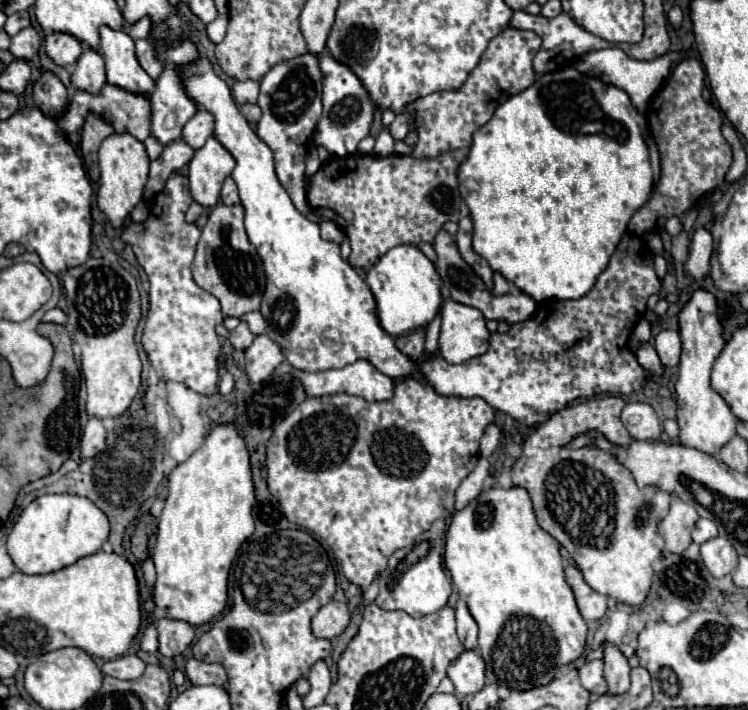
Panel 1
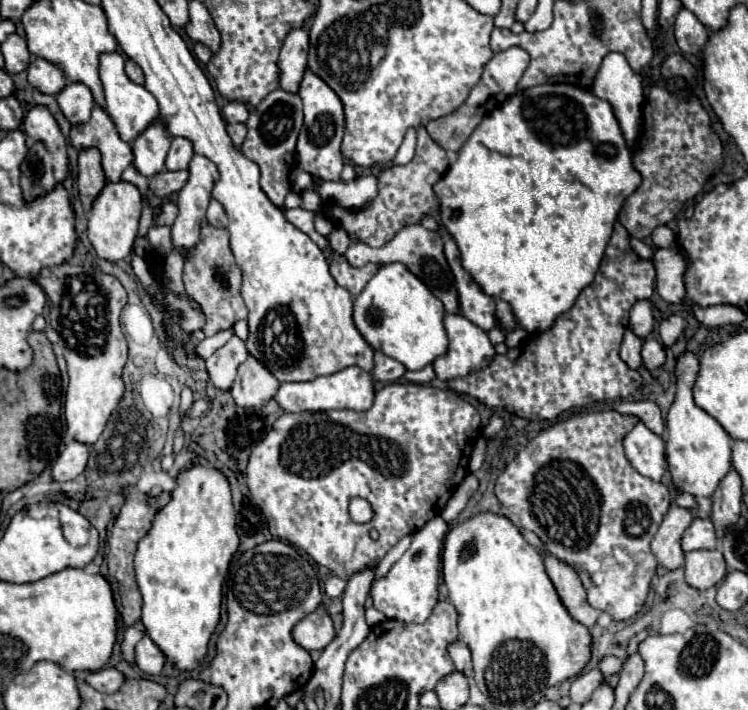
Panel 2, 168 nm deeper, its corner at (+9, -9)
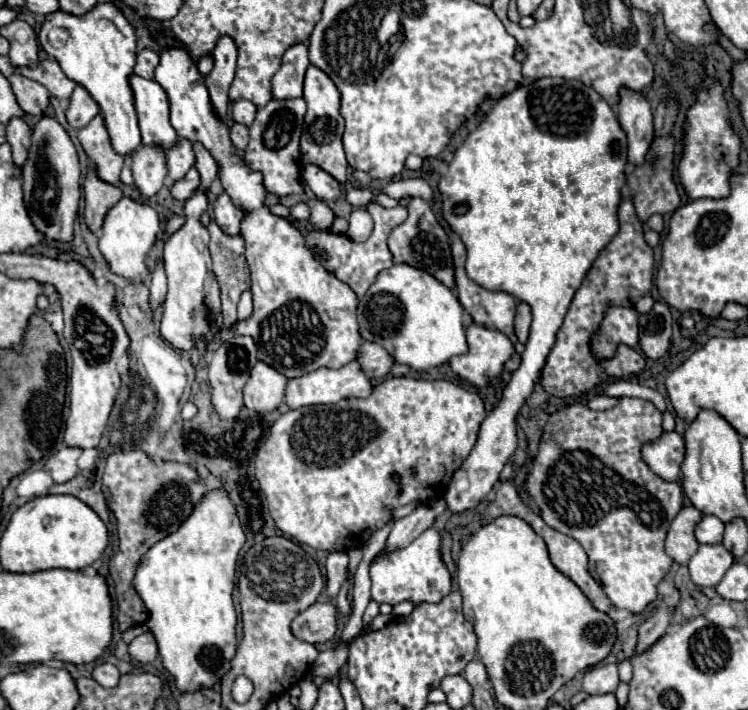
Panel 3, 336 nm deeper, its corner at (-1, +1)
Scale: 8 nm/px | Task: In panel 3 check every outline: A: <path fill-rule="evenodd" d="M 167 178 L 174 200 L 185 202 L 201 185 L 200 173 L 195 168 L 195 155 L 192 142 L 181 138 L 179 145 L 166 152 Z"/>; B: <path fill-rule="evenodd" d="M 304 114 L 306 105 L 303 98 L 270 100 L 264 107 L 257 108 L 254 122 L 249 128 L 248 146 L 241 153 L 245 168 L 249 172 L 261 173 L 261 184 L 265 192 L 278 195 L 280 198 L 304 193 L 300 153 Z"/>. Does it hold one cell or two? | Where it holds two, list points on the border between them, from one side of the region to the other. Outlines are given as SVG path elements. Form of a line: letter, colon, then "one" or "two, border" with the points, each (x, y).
A: two, border (194, 167), (192, 166), (178, 180), (168, 185)
B: one

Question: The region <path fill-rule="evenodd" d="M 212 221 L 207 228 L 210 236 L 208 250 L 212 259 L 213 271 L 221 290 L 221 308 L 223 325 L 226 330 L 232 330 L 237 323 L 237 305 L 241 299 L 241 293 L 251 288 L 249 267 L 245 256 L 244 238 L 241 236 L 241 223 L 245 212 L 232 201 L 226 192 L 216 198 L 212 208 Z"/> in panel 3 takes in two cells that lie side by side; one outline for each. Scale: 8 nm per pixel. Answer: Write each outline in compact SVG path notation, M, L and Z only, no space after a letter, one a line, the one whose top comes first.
M226 192L216 198L211 214L212 219L216 221L225 235L241 236L241 223L243 217L245 217L245 212L238 208Z
M213 219L207 231L210 236L208 250L212 259L213 271L221 290L223 325L226 330L232 330L233 326L237 323L237 305L240 302L241 293L251 288L249 267L245 256L244 238L242 236L225 235Z

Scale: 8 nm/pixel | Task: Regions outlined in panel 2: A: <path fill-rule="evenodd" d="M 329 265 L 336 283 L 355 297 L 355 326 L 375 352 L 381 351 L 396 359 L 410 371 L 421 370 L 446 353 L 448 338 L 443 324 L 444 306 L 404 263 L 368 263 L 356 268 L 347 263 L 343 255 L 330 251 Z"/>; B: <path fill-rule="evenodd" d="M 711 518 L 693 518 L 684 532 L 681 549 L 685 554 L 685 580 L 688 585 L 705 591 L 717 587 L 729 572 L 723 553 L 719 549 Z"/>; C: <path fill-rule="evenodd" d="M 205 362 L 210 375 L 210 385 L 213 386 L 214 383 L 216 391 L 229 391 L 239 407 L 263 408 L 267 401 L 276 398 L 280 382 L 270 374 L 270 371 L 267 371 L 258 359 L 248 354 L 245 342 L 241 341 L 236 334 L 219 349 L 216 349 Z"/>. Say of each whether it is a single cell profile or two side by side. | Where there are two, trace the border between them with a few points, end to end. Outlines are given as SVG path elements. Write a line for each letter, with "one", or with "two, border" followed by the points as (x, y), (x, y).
A: two, border (380, 265), (367, 281), (356, 297)
B: two, border (718, 548), (690, 550), (685, 554)
C: two, border (248, 354), (237, 367), (229, 390)

